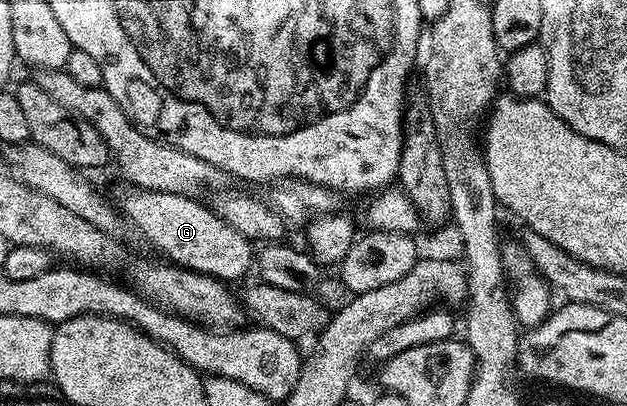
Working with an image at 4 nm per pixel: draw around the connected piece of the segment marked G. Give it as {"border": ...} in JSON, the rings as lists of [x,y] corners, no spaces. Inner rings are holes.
{"border":[[[130,189],[130,192],[120,202],[120,210],[131,224],[138,226],[138,231],[158,251],[163,251],[169,262],[186,267],[189,271],[198,271],[201,275],[213,275],[215,279],[231,281],[230,279],[242,279],[251,273],[255,266],[256,247],[251,240],[244,237],[228,221],[224,221],[214,211],[211,211],[205,202],[189,195],[177,195],[176,193],[160,193],[159,191],[143,191]]]}

